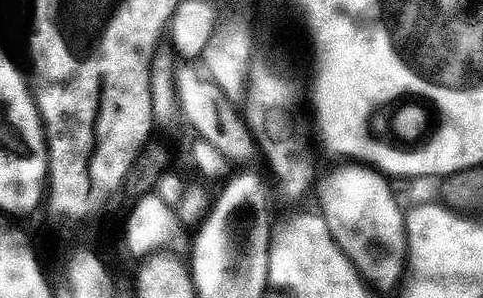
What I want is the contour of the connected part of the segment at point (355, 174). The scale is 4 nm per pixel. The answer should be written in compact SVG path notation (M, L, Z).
M339 165L328 179L318 180L319 206L329 229L336 238L339 235L404 235L404 222L394 219L387 211L395 210L399 203L391 192L388 176L381 175L372 167L362 165Z

